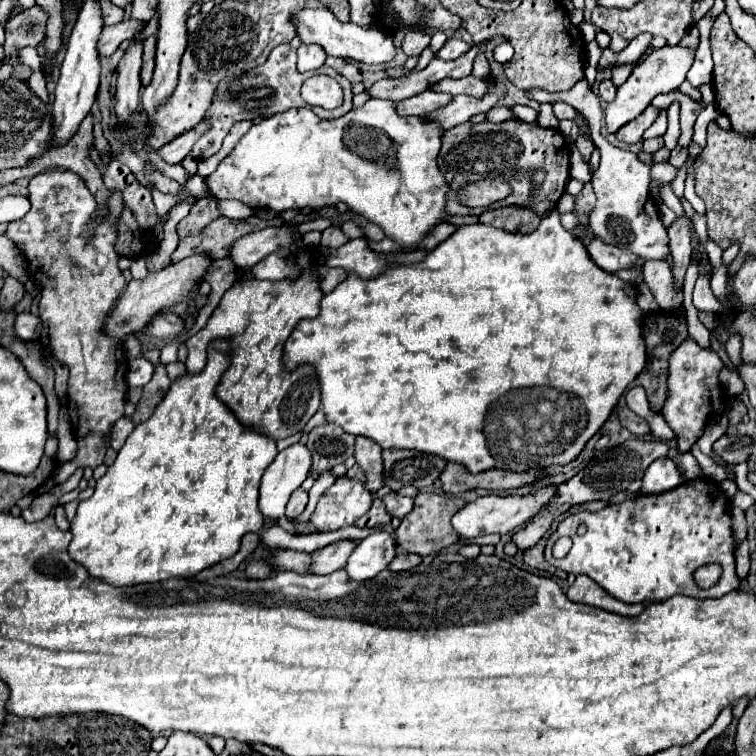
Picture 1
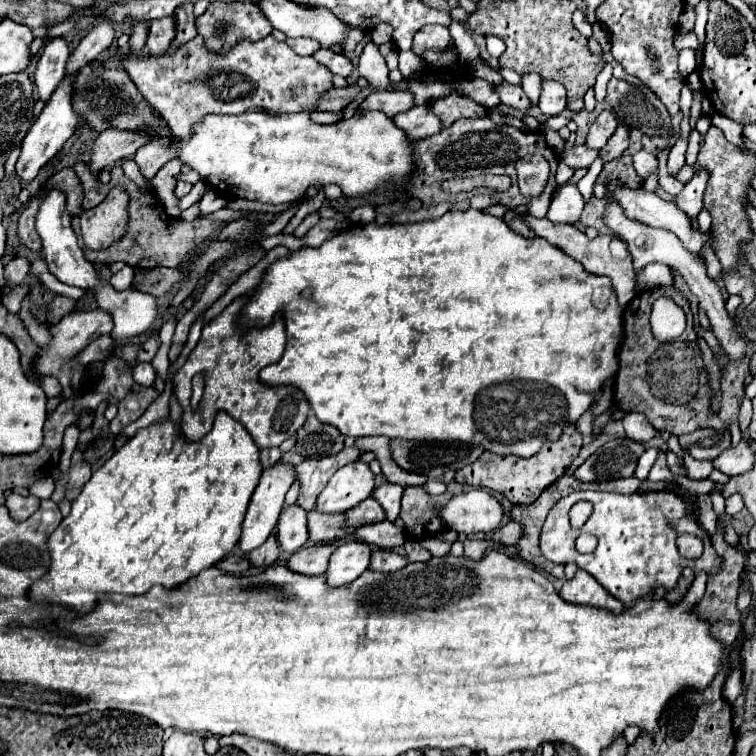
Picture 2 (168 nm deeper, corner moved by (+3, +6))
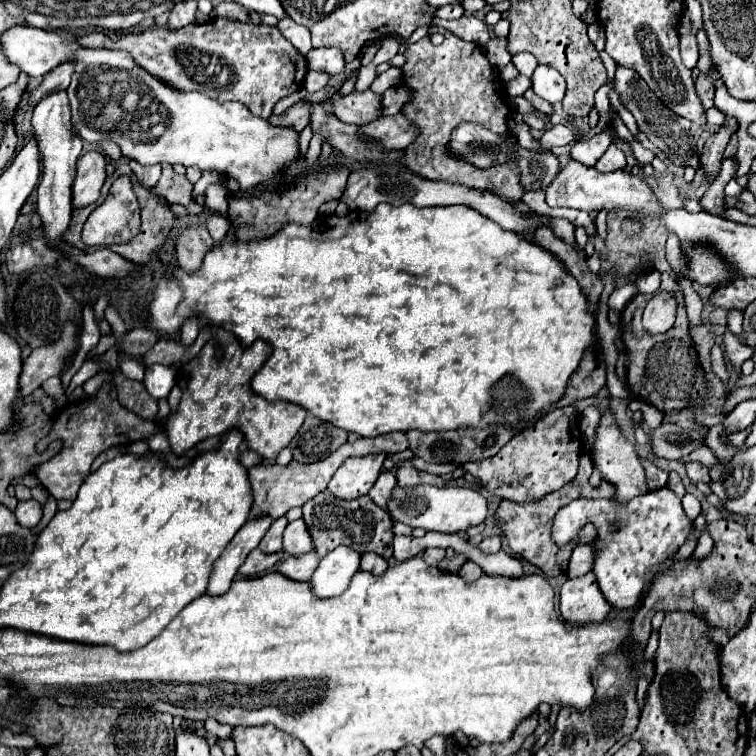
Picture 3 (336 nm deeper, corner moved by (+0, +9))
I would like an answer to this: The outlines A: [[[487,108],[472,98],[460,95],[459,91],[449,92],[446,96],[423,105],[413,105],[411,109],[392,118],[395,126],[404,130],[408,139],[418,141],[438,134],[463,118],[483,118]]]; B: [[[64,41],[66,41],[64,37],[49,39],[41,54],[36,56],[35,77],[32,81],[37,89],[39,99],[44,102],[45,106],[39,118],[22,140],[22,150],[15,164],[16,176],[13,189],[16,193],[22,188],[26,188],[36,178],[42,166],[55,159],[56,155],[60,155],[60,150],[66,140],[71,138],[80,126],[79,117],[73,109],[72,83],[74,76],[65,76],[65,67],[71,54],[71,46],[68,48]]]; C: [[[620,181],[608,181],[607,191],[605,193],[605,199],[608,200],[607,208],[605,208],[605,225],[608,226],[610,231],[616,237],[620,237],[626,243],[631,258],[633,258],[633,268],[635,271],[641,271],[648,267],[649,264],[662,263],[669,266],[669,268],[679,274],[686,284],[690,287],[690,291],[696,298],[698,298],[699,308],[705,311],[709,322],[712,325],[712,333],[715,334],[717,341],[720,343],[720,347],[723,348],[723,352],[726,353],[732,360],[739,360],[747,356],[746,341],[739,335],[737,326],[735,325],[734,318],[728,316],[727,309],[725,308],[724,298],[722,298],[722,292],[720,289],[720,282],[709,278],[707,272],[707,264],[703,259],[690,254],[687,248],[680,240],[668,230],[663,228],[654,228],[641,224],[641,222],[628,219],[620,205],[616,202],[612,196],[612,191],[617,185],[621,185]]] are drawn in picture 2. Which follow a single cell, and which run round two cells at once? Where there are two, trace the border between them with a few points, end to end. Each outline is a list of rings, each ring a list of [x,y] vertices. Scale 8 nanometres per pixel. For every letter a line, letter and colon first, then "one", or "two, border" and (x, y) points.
A: two, border (426, 105), (439, 120), (441, 129)
B: two, border (65, 76), (55, 90), (46, 104)
C: one

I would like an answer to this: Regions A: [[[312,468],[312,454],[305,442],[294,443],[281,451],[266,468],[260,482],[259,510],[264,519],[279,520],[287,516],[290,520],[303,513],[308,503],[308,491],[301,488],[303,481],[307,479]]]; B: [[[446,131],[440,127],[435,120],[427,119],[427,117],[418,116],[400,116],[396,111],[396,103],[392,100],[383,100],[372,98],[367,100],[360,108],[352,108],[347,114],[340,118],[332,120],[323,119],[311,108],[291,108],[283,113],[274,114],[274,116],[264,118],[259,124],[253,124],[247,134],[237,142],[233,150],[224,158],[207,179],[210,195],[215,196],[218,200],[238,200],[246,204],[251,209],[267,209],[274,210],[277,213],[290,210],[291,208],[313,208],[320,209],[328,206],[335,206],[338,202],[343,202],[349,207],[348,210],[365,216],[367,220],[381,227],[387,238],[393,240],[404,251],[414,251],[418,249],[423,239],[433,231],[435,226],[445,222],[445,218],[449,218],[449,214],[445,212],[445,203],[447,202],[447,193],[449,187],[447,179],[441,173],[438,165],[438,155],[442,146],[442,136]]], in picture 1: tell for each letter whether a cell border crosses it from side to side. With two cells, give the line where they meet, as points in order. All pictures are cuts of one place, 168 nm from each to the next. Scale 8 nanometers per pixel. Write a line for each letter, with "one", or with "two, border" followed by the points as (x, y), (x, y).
A: two, border (300, 487), (297, 487), (290, 494), (285, 507), (285, 515)
B: one

